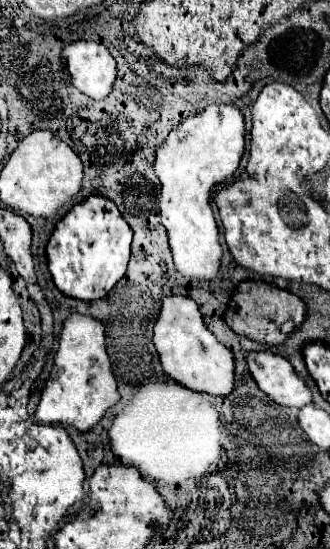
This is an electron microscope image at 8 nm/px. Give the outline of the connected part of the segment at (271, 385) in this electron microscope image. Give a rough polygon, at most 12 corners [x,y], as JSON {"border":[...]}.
{"border":[[246,352],[260,390],[274,402],[302,408],[310,388],[284,356]]}

